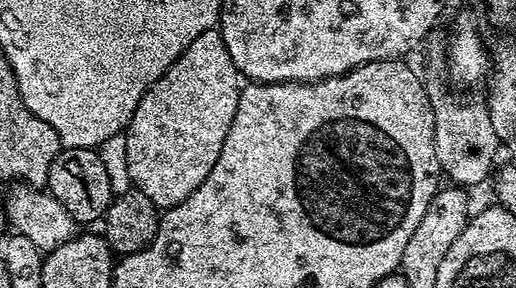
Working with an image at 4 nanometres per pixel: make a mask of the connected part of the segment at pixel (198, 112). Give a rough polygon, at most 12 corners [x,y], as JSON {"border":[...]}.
{"border":[[202,31],[123,135],[132,188],[163,211],[210,175],[242,74]]}

